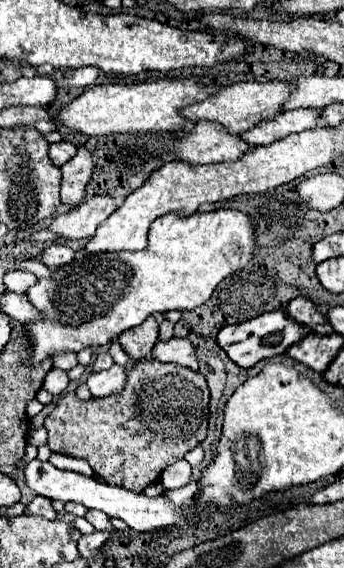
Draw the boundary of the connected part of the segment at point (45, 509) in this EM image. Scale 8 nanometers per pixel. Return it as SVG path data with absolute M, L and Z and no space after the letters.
M38 495L28 507L26 507L26 513L28 515L40 515L40 517L46 517L46 519L56 519L56 511L52 507L52 501L48 501L46 497Z

